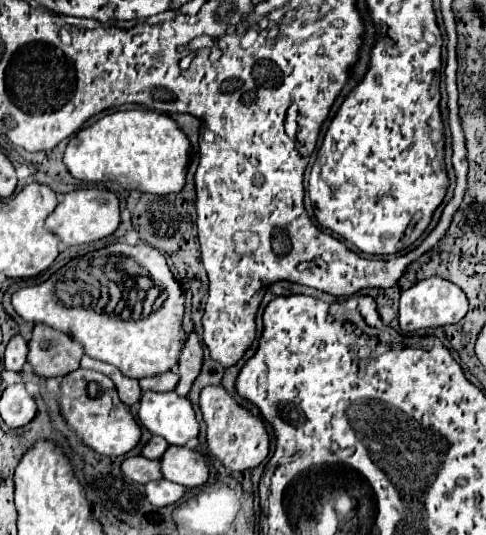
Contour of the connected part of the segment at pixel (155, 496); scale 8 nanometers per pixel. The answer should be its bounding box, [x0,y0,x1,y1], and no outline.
[144,479,186,507]

